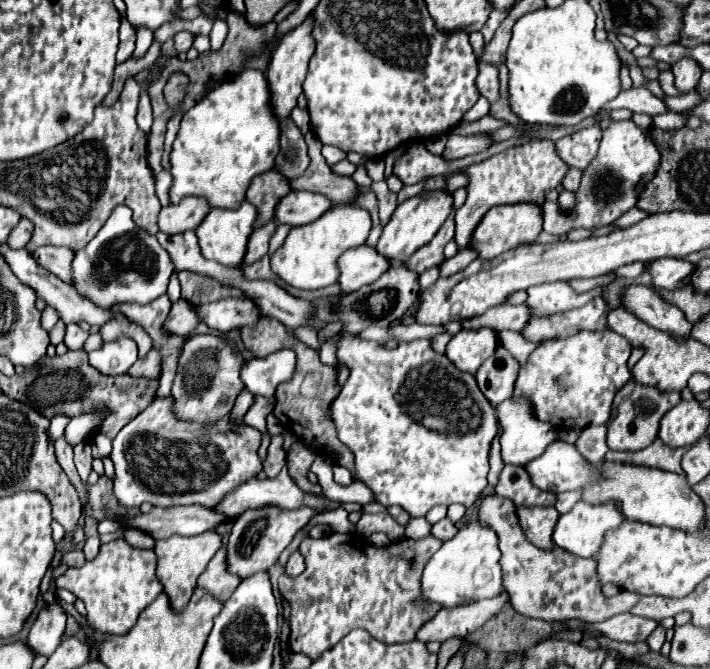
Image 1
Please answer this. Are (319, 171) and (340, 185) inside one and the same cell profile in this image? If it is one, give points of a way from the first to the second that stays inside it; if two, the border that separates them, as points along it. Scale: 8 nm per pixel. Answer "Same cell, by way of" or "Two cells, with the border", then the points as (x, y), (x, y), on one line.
Same cell, by way of (326, 181)

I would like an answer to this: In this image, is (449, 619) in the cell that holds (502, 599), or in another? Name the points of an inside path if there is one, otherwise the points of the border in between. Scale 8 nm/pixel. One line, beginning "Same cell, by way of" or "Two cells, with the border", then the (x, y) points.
Same cell, by way of (475, 611)

